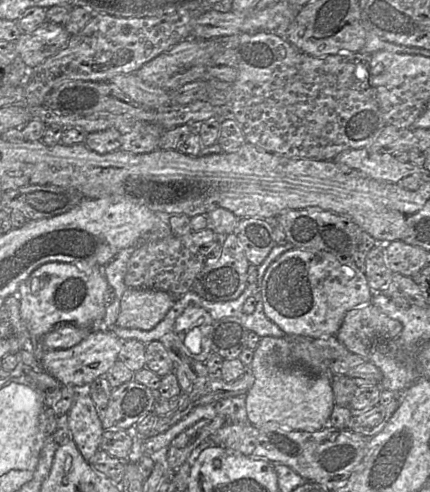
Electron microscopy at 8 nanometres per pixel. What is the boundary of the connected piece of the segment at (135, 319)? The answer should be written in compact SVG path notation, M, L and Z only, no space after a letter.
M128 288L120 300L116 326L149 331L163 320L174 303L175 298L162 290Z

